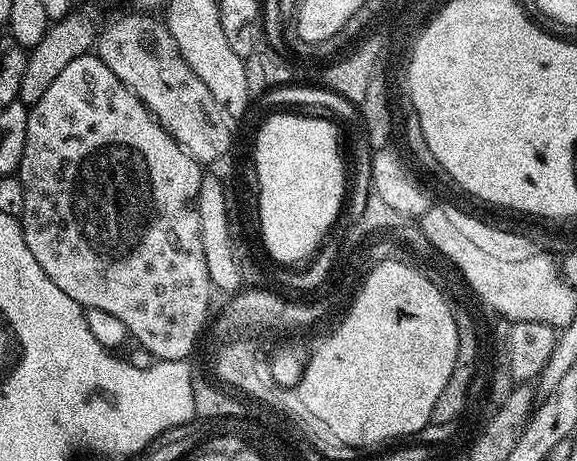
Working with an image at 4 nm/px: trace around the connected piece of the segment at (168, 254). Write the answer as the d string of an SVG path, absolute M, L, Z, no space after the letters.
M89 52L78 56L78 60L70 60L70 64L66 64L66 68L62 68L62 72L50 83L50 89L43 94L42 100L38 100L38 104L31 106L28 111L26 148L22 152L18 171L20 183L26 192L24 212L18 219L26 236L26 248L30 248L42 272L46 272L46 276L50 276L50 280L58 284L58 288L66 292L66 296L70 296L70 300L84 307L85 311L97 309L110 312L122 320L131 341L137 347L153 354L160 362L182 362L191 359L192 349L195 348L200 333L203 330L205 333L206 323L209 321L208 305L212 302L214 287L210 272L206 272L206 255L202 253L202 228L198 224L196 197L205 177L200 170L201 163L195 162L162 129L156 117L142 104L142 100L138 100L134 92L127 90L118 80L118 76L114 76L114 72L110 72L110 68L106 68L106 64L102 64L102 60L97 58L95 53Z

